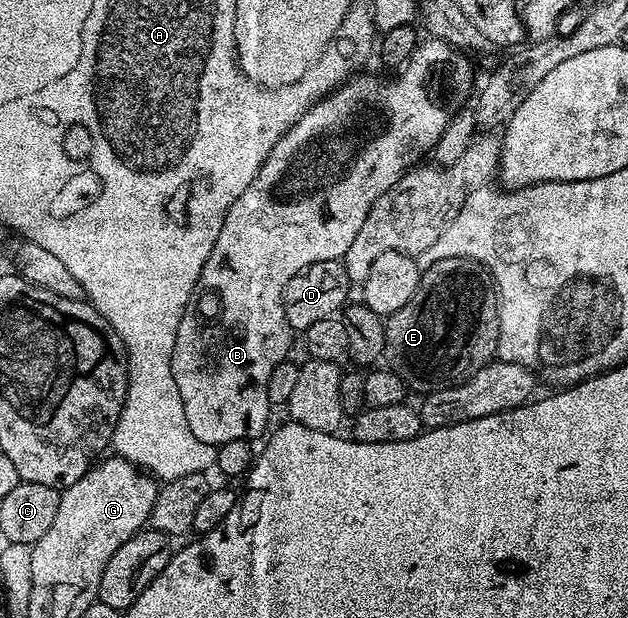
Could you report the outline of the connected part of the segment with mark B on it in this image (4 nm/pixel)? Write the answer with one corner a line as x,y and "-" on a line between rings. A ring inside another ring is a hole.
431,40
428,43
427,47
424,45
422,48
416,49
413,57
392,77
388,86
382,86
380,90
375,90
375,86
366,86
365,84
350,86
349,90
339,90
339,94
327,98
327,102
323,102
323,106
315,106
315,110
311,110
311,114
307,114
307,118
301,119
299,126
295,126
295,130
291,130
291,134
283,134
281,140
277,140
277,144
273,144
273,148
261,164
253,184
249,184
249,188
245,188
245,192
241,192
241,196
237,196
237,200
233,200
229,212
225,216
225,224
221,224
221,232
217,232
217,244
213,244
213,252
209,252
209,260
205,260
205,268
193,288
191,299
183,313
181,328
177,328
177,340
173,344
173,356
171,357
173,380
177,380
177,392
181,392
185,420
189,424
189,432
193,432
193,436
197,436
197,440
218,448
222,442
229,440
241,440
242,438
255,440
255,437
266,428
267,421
270,420
271,413
273,413
267,391
269,375
272,374
273,368
277,368
277,364
284,362
290,355
287,353
291,350
291,337
293,337
293,331
283,307
285,284
289,284
289,280
293,280
293,276
297,276
297,272
309,268
309,264
317,264
321,260
342,260
345,252
349,252
349,244
353,244
353,239
357,237
361,224
365,224
365,216
369,216
369,208
373,208
375,201
385,192
389,192
389,188
393,188
393,184
397,184
397,180
401,180
401,176
406,174
413,164
426,159
423,157
426,154
428,157
434,151
437,140
441,140
441,132
445,132
445,124
452,116
452,111
447,110
447,102
443,99
443,82
451,82
451,86
455,90
469,89
471,86
471,66
460,51
448,46
447,43
438,40

